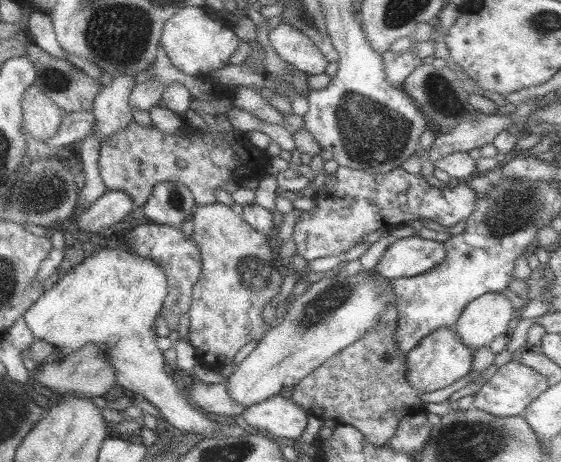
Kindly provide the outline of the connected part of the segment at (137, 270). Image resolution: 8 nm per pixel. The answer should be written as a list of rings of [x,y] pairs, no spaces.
[[[100,248],[96,253],[89,251],[84,259],[66,270],[50,289],[42,292],[32,305],[28,306],[22,318],[26,328],[34,336],[34,340],[42,340],[53,348],[66,349],[71,353],[84,345],[96,345],[107,353],[109,365],[115,376],[115,384],[122,389],[140,395],[158,413],[162,415],[162,422],[170,423],[174,429],[188,434],[196,434],[201,438],[210,438],[210,435],[223,435],[224,437],[238,437],[246,431],[235,423],[222,425],[204,416],[204,413],[195,408],[187,399],[185,391],[176,387],[173,379],[164,371],[163,354],[155,347],[154,318],[160,314],[164,298],[166,297],[166,276],[152,260],[143,258],[126,251]]]

